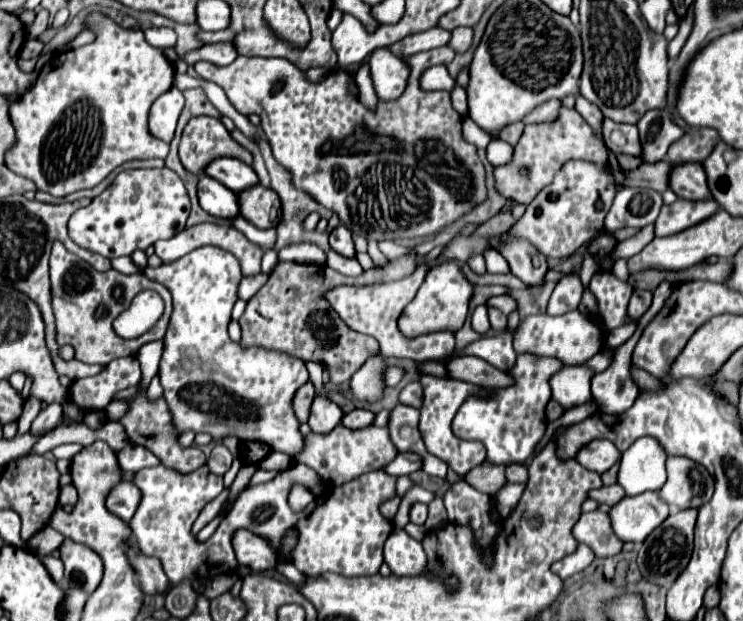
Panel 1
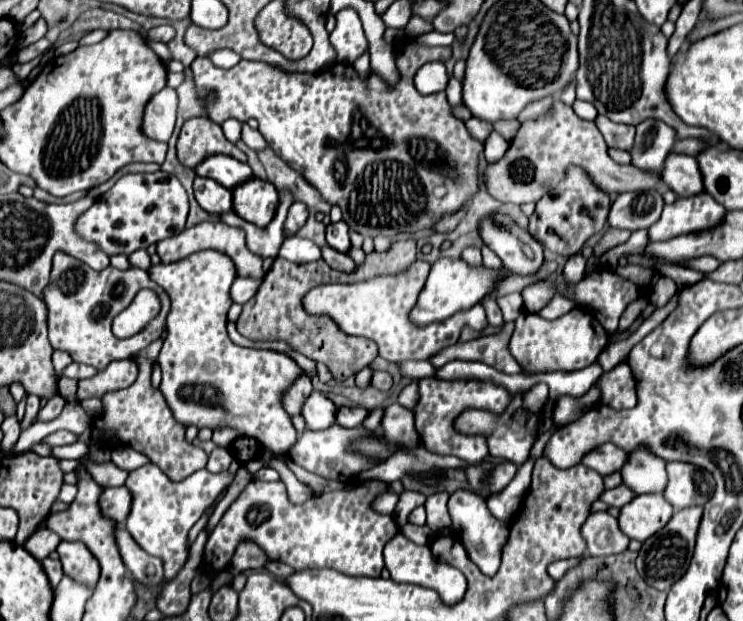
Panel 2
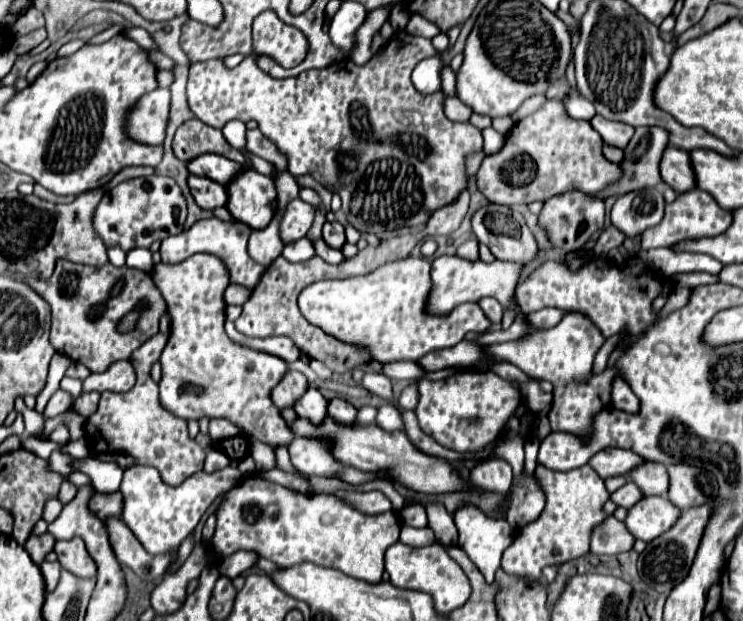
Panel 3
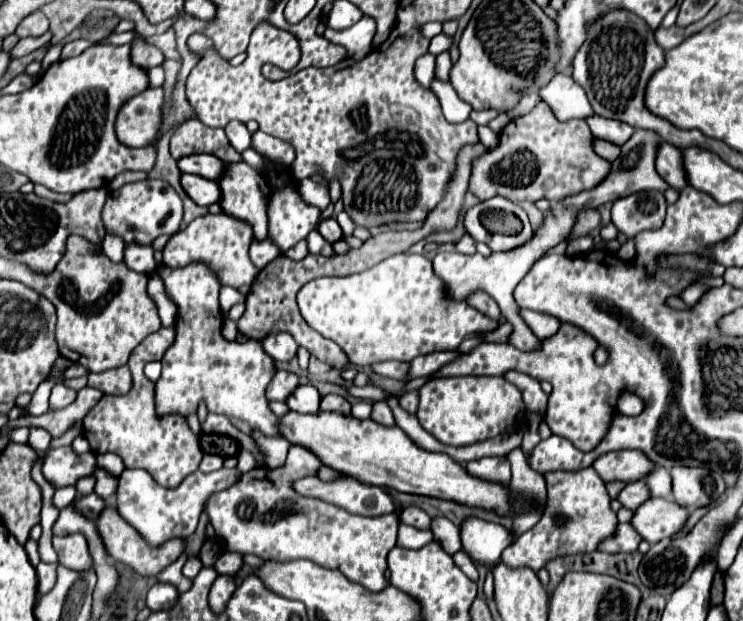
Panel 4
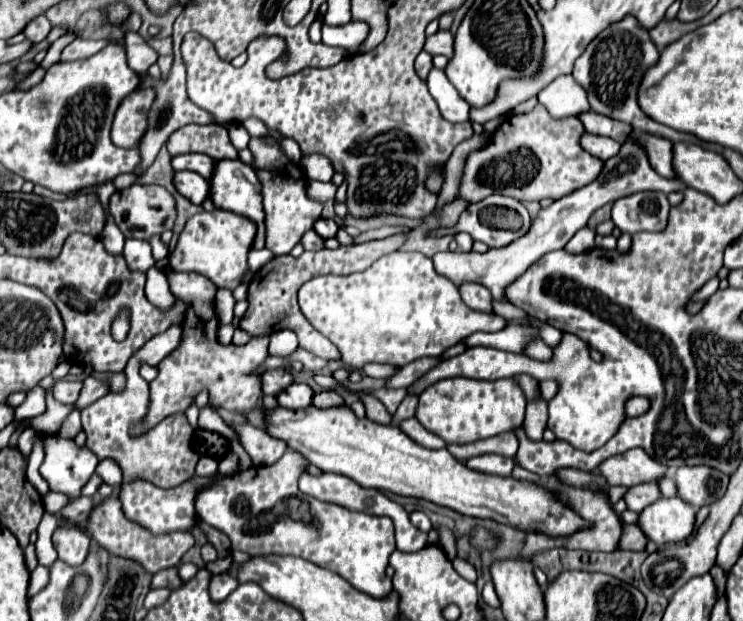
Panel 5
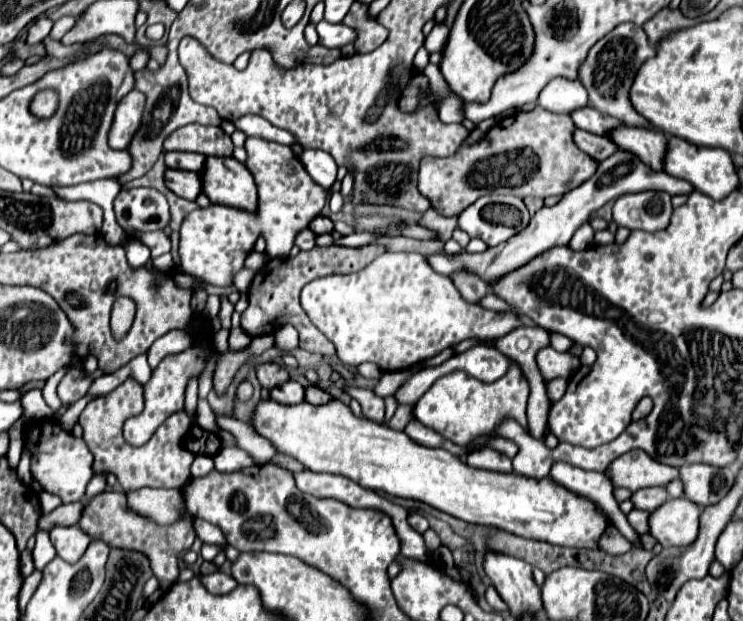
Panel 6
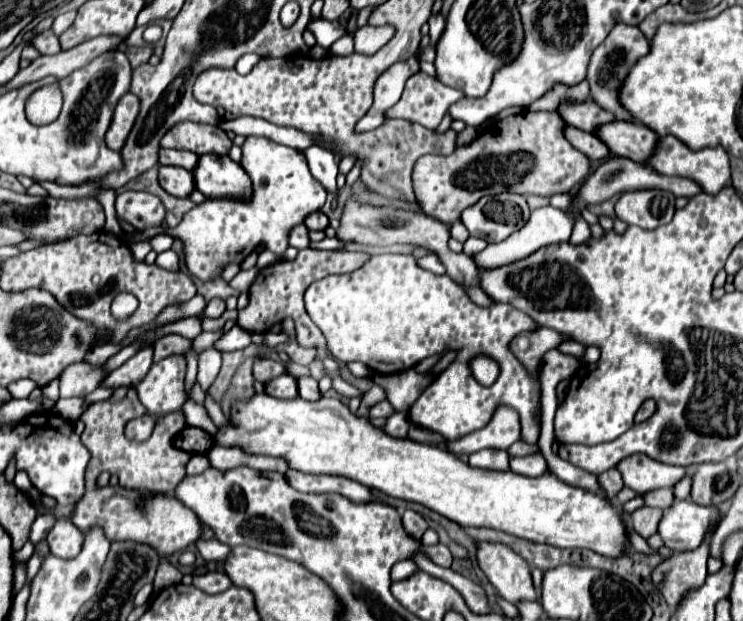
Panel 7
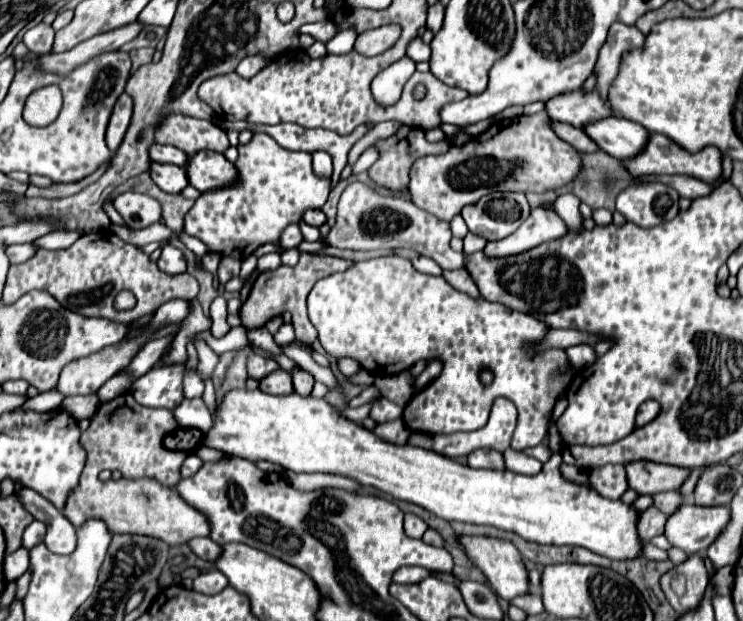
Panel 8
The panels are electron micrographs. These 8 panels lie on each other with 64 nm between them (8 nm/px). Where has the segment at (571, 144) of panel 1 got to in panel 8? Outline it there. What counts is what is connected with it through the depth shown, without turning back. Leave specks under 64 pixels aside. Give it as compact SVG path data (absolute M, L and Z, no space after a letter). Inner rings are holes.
M546 112L496 120L486 132L468 144L454 146L440 156L422 156L410 170L410 200L436 216L452 222L468 204L478 202L490 192L548 192L570 184L582 172L580 154L554 134L552 118Z

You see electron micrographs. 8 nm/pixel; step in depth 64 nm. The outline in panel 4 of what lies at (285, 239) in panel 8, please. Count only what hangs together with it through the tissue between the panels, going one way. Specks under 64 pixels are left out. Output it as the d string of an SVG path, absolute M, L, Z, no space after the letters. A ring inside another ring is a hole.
M312 230L312 232L308 234L306 242L308 242L308 250L310 250L312 254L322 254L322 256L334 256L334 254L336 254L336 252L332 250L332 246L320 236L318 230Z

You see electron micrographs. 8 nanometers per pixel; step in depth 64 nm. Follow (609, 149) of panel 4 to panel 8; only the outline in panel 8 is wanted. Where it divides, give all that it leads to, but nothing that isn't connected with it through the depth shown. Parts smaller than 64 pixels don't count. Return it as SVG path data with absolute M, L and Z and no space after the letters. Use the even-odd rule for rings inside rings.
M554 122L552 126L554 126L554 132L556 132L562 140L566 140L570 146L574 146L578 152L582 152L582 154L592 154L592 152L600 150L600 148L596 146L596 142L590 140L584 130L574 128L574 126L568 126L568 124L562 124L562 122Z

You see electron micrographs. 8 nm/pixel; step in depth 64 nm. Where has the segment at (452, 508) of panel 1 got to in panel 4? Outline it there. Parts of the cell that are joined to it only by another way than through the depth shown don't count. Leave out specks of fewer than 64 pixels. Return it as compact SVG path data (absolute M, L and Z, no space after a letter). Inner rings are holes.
M468 516L460 524L460 538L462 538L462 548L472 556L472 560L486 568L484 594L492 598L492 590L494 590L492 568L500 562L504 548L512 544L512 534L500 524L486 522L476 516Z

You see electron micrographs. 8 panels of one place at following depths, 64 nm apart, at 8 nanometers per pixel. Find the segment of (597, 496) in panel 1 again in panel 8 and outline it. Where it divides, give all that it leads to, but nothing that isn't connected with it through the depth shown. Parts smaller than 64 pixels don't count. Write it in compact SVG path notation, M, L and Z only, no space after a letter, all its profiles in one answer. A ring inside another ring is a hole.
M658 492L658 494L654 494L652 496L652 500L654 500L654 506L658 508L658 510L662 510L664 514L672 514L680 504L682 504L682 496L680 496L680 492Z

